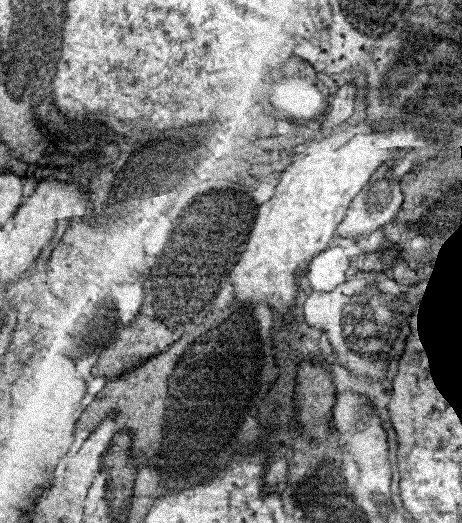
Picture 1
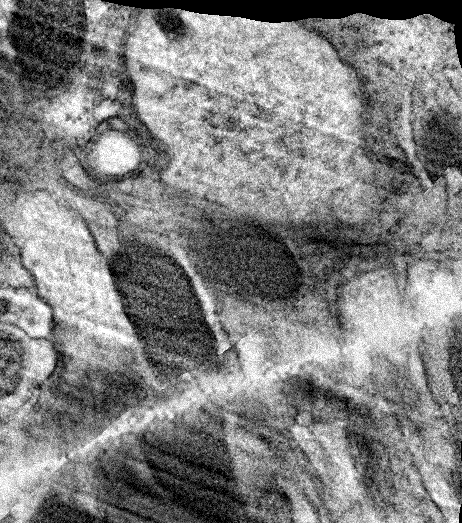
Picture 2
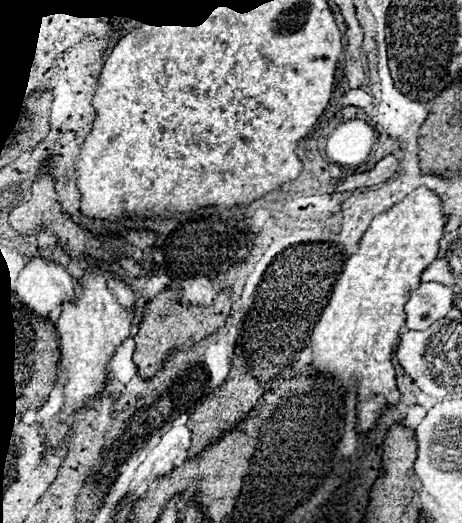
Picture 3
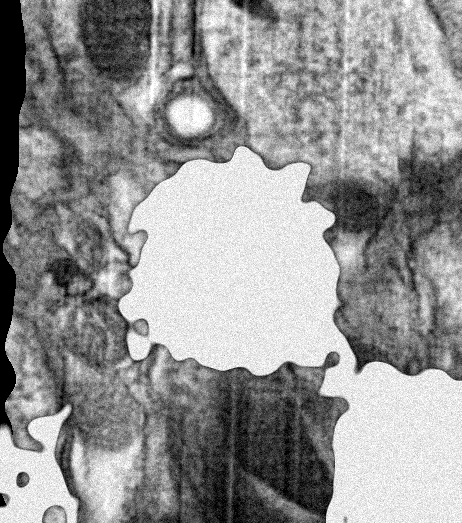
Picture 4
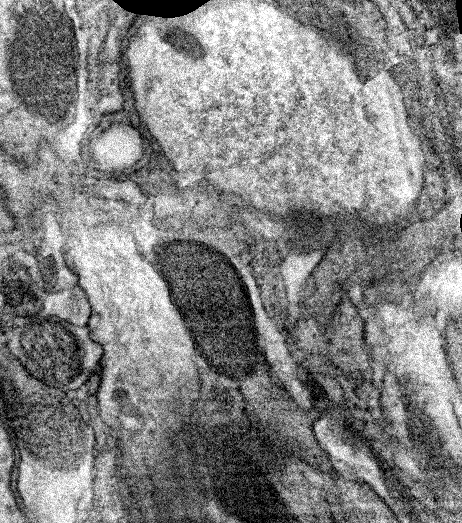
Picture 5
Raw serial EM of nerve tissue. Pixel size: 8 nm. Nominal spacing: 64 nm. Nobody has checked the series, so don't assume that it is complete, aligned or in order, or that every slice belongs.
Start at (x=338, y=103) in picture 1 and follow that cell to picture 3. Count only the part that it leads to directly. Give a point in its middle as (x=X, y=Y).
(x=386, y=167)

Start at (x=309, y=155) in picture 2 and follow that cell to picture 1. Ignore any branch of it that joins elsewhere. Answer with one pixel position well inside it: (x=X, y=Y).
(x=158, y=35)

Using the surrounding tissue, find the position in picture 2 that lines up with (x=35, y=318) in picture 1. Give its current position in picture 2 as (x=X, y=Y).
(x=366, y=378)

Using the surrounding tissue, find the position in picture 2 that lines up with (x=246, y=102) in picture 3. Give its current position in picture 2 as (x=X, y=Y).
(x=221, y=119)

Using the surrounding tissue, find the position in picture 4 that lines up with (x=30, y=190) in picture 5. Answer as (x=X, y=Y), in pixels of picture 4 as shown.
(x=104, y=155)

